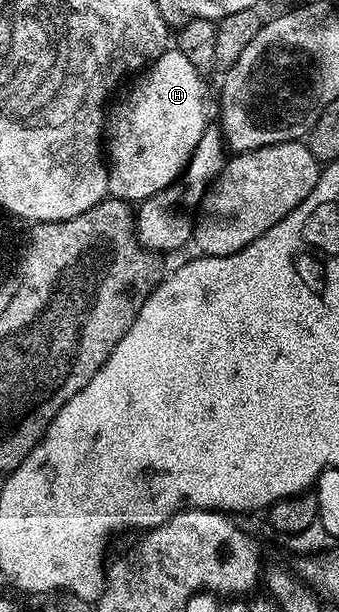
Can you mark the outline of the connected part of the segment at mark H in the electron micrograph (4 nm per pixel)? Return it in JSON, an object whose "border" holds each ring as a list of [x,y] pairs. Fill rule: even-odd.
{"border":[[[178,47],[168,48],[160,57],[156,57],[146,69],[142,70],[134,78],[135,81],[131,85],[131,90],[120,99],[119,102],[112,104],[105,113],[105,157],[109,162],[107,165],[107,191],[114,200],[126,201],[128,203],[138,203],[149,199],[153,195],[157,195],[161,191],[165,191],[165,187],[169,187],[177,178],[183,174],[184,167],[189,163],[189,159],[193,155],[193,147],[197,147],[201,135],[207,130],[209,118],[207,118],[207,105],[203,102],[203,81],[201,78],[201,70],[193,67],[193,63],[189,63],[189,59],[185,59],[185,55]]]}

